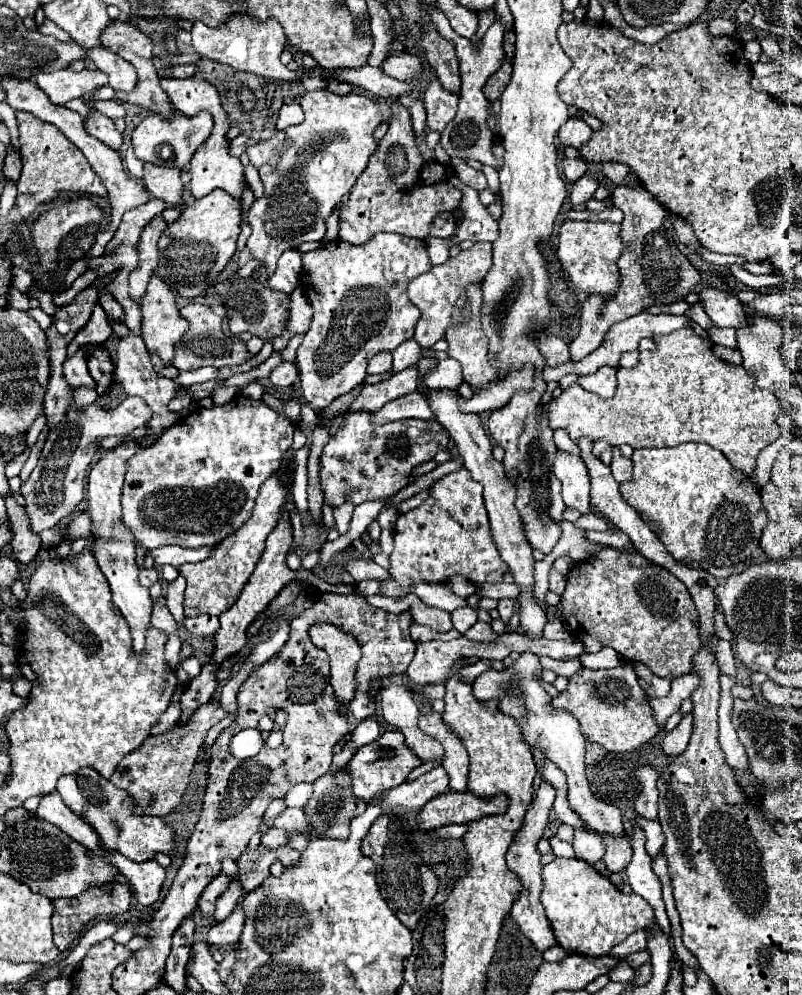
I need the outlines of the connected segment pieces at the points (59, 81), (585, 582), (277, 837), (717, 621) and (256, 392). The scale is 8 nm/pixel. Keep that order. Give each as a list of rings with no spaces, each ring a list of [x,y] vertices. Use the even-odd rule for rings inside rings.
[[[56,70],[50,74],[30,76],[30,80],[36,82],[54,104],[66,104],[98,86],[108,84],[108,76],[100,70]]]
[[[608,548],[576,564],[568,572],[560,610],[572,636],[584,642],[586,652],[610,646],[624,660],[642,662],[656,676],[668,680],[692,674],[694,656],[702,648],[700,620],[688,588],[640,554],[622,554]]]
[[[272,828],[272,830],[268,830],[264,836],[262,836],[262,840],[260,840],[260,848],[268,848],[268,850],[276,850],[276,848],[280,848],[280,846],[284,846],[284,840],[286,836],[284,836],[284,832],[282,830],[278,830],[278,828]]]
[[[716,612],[716,616],[714,616],[714,632],[716,632],[722,640],[732,640],[732,632],[728,630],[728,626],[726,626],[726,622],[724,622],[722,612]]]
[[[253,382],[241,388],[241,390],[237,393],[237,396],[244,396],[255,400],[260,400],[264,393],[264,386],[260,383]]]

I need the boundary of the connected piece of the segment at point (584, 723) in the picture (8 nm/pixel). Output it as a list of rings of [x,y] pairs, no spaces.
[[[630,664],[610,670],[582,668],[570,678],[568,688],[552,700],[552,706],[570,710],[578,718],[582,734],[610,752],[632,752],[658,734],[654,710],[646,700],[646,692],[638,686],[638,676]]]

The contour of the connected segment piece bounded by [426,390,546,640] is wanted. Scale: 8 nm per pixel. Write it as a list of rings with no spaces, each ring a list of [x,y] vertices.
[[[426,390],[426,392],[430,394],[430,404],[432,404],[432,410],[436,414],[436,420],[448,430],[450,438],[456,442],[456,448],[458,448],[462,462],[464,462],[464,468],[468,468],[472,478],[484,486],[484,504],[486,504],[488,518],[490,518],[490,530],[494,534],[492,538],[498,546],[502,560],[506,560],[510,574],[514,576],[514,582],[520,586],[520,596],[518,596],[520,628],[524,630],[524,636],[530,640],[542,638],[542,630],[546,626],[546,612],[542,610],[542,606],[534,598],[534,562],[536,560],[532,556],[532,548],[524,536],[520,516],[518,516],[516,506],[514,506],[516,488],[512,482],[508,482],[504,466],[500,466],[492,458],[492,446],[490,446],[490,440],[484,432],[484,428],[482,428],[480,418],[476,414],[460,412],[460,408],[456,404],[456,394],[452,390]]]

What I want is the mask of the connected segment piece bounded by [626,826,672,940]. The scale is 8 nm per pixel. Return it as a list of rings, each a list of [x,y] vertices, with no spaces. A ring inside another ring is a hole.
[[[634,826],[634,836],[630,838],[632,842],[632,850],[634,850],[634,858],[630,860],[630,864],[626,866],[626,876],[628,882],[632,886],[632,890],[636,894],[640,894],[652,908],[654,908],[654,916],[656,922],[662,924],[662,929],[666,932],[666,938],[671,939],[671,926],[664,910],[664,902],[662,902],[662,888],[660,888],[660,880],[658,876],[652,872],[652,858],[648,856],[648,852],[644,850],[644,834],[640,830],[640,826]]]

